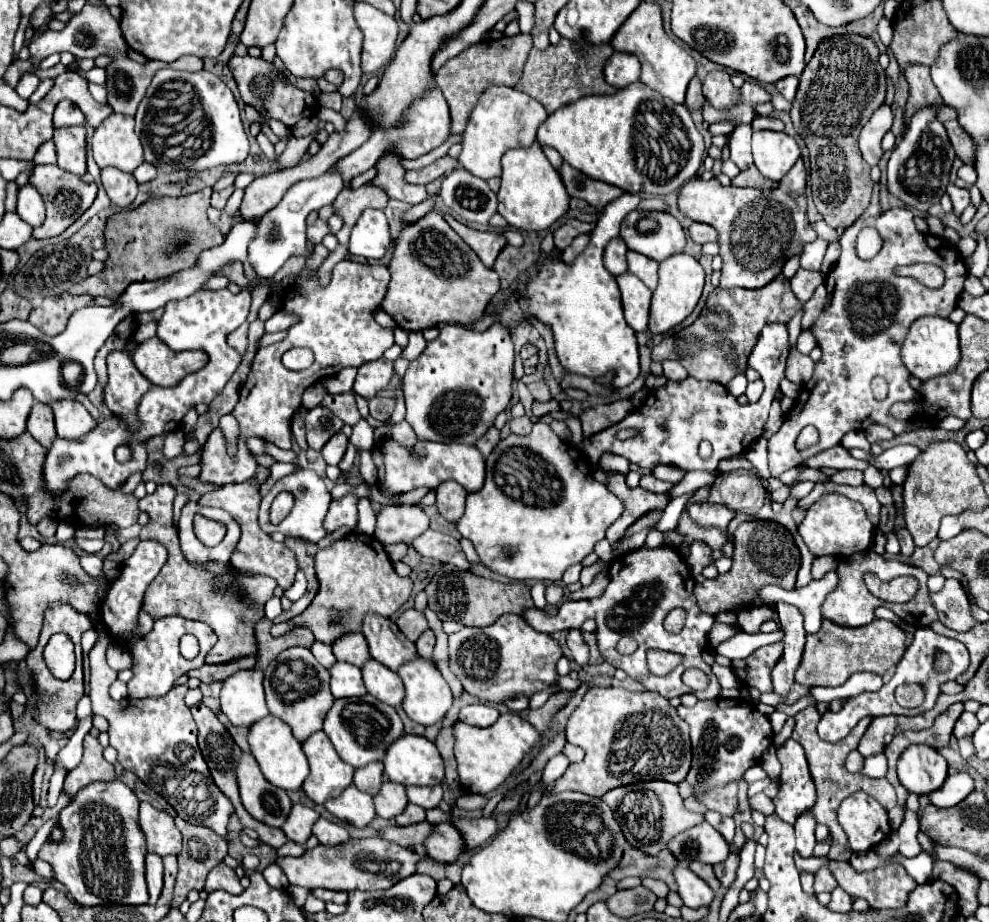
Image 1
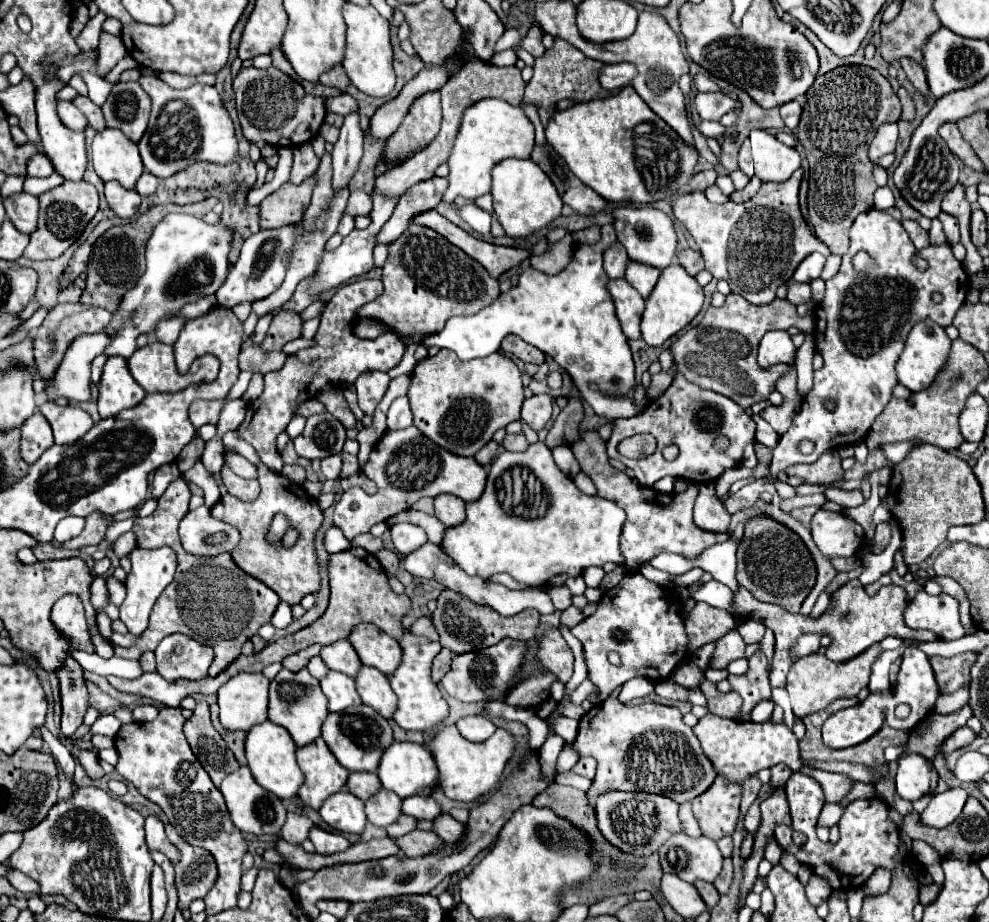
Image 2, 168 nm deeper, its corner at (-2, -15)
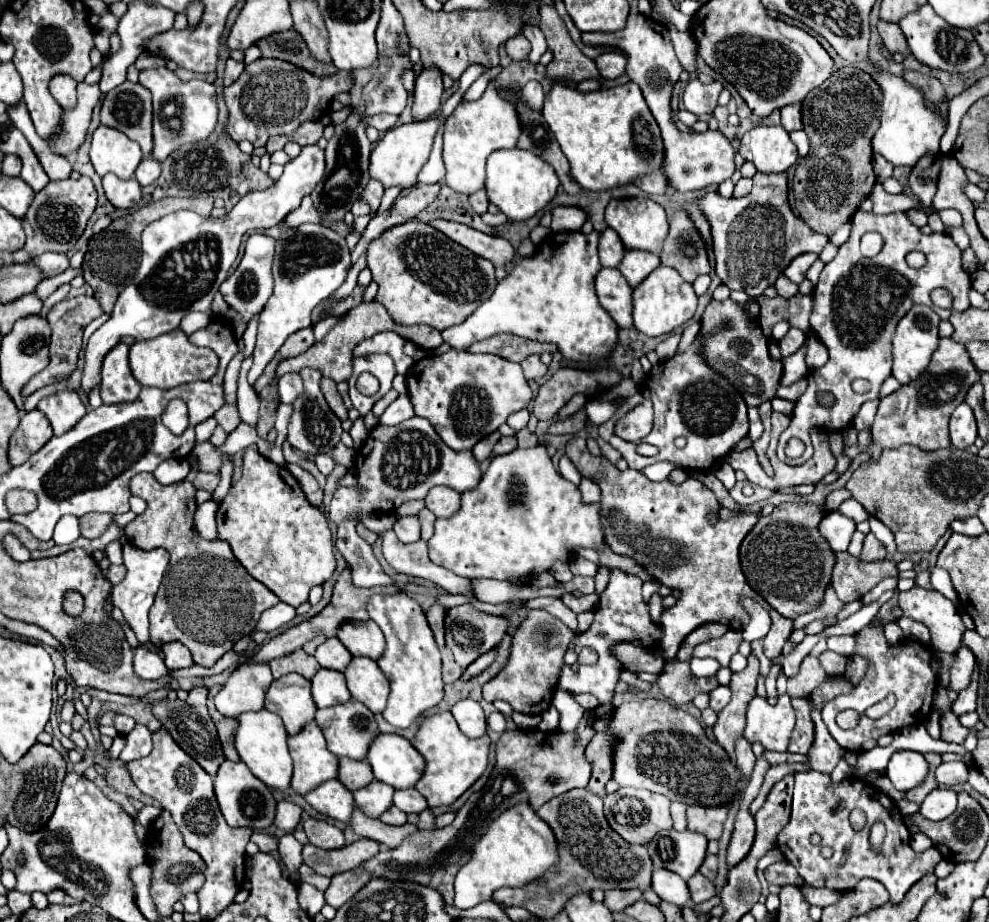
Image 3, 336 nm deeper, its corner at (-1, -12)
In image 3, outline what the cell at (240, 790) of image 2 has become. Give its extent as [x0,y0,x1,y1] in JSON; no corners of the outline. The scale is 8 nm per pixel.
[214,761,276,829]

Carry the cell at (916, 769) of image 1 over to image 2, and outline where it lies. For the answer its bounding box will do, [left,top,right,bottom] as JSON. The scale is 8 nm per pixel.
[897,754,939,802]

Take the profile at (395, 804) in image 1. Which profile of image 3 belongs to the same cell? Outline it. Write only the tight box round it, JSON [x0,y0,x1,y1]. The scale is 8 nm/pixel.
[354,781,394,817]

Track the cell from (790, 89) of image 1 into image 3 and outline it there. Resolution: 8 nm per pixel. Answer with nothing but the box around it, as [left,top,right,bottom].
[782,105,802,131]

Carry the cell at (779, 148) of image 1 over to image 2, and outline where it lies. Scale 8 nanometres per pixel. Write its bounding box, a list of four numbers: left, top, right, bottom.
[743,130,799,182]

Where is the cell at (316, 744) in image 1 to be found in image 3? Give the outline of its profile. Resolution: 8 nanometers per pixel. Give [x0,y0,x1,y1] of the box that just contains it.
[288,721,338,795]

